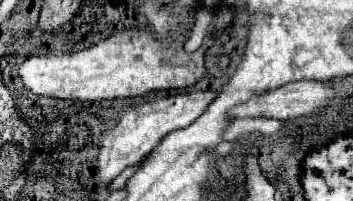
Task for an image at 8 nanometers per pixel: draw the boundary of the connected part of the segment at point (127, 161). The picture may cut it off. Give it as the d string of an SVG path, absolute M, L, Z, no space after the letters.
M190 90L190 92L160 96L156 100L132 106L120 118L120 122L110 132L104 134L104 140L102 140L102 146L98 152L98 164L96 164L98 180L102 184L110 184L126 166L136 166L138 162L142 162L166 134L190 126L206 110L206 106L214 100L214 96L216 94L212 90L206 90L206 92Z

